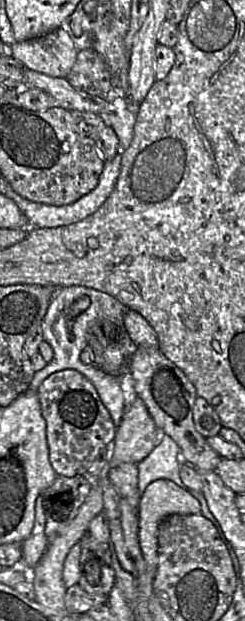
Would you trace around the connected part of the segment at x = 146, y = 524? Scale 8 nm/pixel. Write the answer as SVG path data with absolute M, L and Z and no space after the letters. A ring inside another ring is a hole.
M155 480L146 487L140 496L138 505L138 539L142 556L152 574L156 574L157 570L157 532L160 523L164 518L173 514L198 515L200 513L199 502L171 480Z

